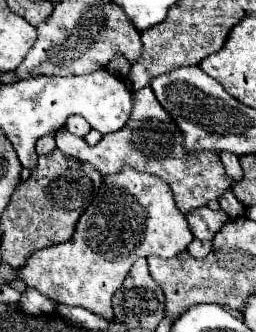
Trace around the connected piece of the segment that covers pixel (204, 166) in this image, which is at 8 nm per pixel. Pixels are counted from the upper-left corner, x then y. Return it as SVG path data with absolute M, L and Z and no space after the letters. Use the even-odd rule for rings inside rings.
M150 86L134 92L132 114L122 130L102 136L102 140L96 146L88 146L84 138L74 136L66 128L62 128L60 132L56 132L56 146L68 156L92 164L104 176L116 174L124 166L158 176L174 192L176 206L180 208L182 214L188 214L190 210L206 206L210 200L218 200L228 188L236 184L236 180L226 176L226 170L216 152L202 150L196 154L188 154L184 150L184 142L178 126L172 124L170 114L160 106ZM148 122L162 122L162 124L148 124Z

